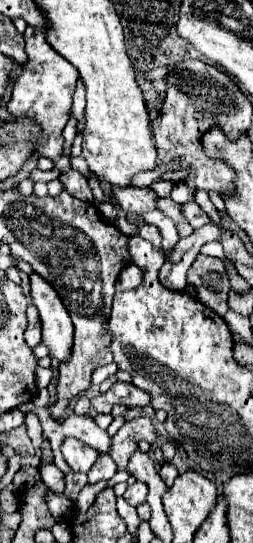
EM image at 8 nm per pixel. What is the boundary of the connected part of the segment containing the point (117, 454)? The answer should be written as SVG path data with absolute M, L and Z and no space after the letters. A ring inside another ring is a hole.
M140 416L140 418L132 418L128 422L124 422L124 426L112 436L112 450L110 456L116 462L118 470L126 468L132 452L136 450L136 442L146 440L150 444L154 444L158 440L154 424L150 418Z

